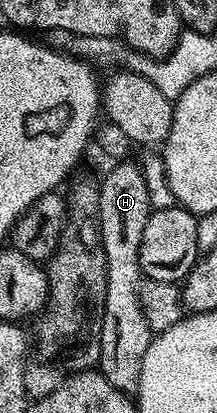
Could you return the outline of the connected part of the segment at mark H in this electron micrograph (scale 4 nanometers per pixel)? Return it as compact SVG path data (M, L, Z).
M115 162L114 168L103 177L98 187L98 230L102 233L106 258L106 296L96 367L105 379L116 385L116 389L134 393L138 389L144 353L148 353L152 338L148 321L144 321L144 309L140 309L138 300L138 285L144 278L140 265L140 241L152 208L141 166L130 162Z

